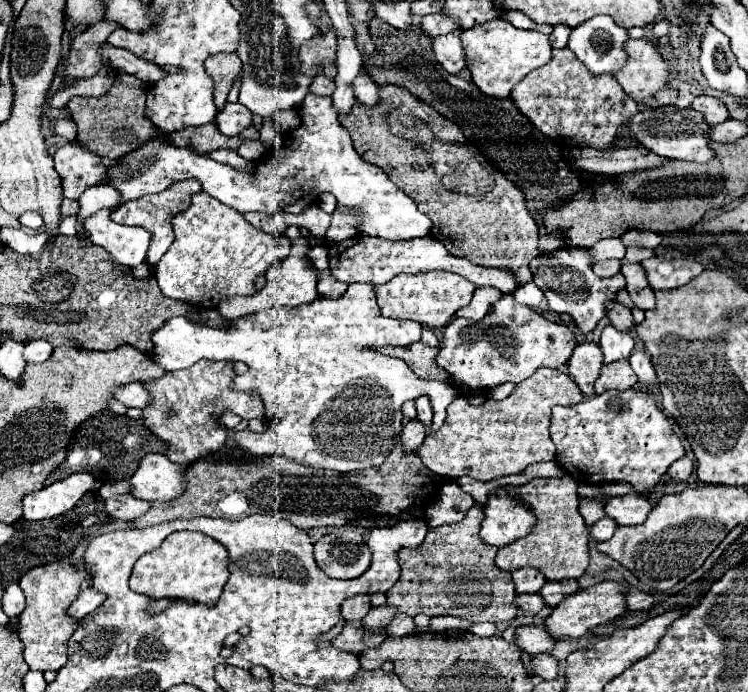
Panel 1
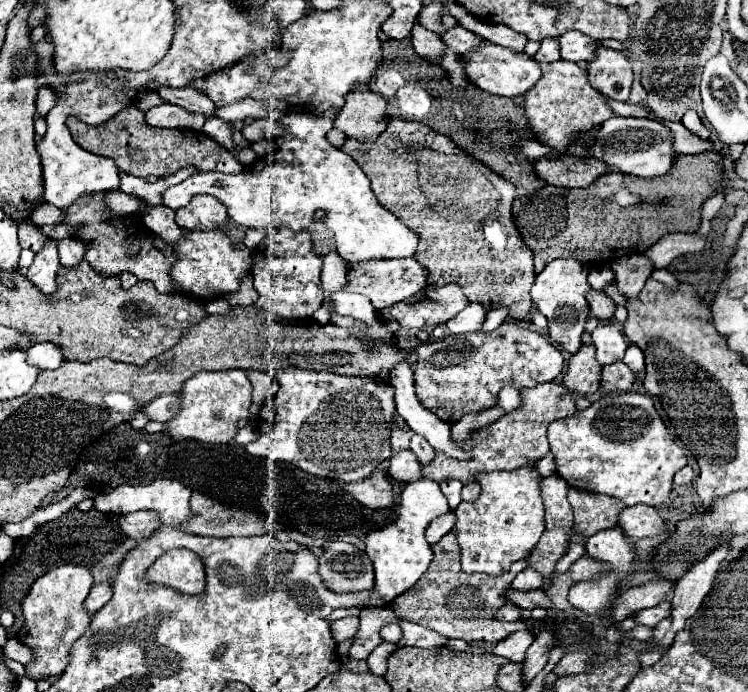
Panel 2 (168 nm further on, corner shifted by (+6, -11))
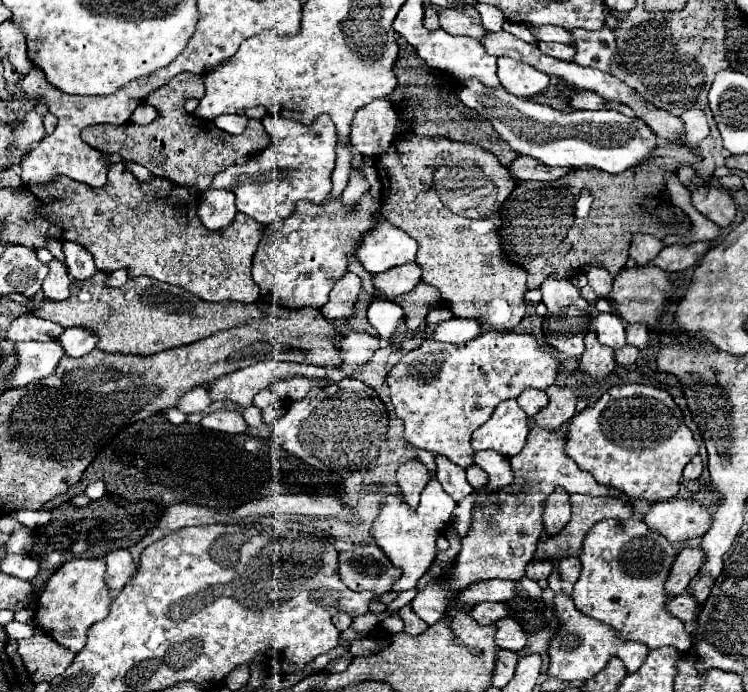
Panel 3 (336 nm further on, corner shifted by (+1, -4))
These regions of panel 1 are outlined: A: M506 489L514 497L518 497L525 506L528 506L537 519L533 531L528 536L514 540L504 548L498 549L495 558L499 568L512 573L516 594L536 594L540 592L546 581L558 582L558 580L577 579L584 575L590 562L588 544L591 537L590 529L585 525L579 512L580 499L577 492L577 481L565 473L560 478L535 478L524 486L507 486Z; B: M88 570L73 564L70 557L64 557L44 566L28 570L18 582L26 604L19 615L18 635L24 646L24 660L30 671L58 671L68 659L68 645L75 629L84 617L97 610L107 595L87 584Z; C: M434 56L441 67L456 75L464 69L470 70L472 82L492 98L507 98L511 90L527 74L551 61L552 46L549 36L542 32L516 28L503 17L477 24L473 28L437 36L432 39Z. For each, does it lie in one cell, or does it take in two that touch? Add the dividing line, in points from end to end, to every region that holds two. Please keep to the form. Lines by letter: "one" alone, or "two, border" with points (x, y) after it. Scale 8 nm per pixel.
A: two, border (512, 573), (519, 567), (531, 566), (535, 567), (546, 580)
B: two, border (86, 583), (66, 609), (72, 618), (76, 618), (79, 621)
C: two, border (460, 33), (459, 38), (464, 51), (466, 68)

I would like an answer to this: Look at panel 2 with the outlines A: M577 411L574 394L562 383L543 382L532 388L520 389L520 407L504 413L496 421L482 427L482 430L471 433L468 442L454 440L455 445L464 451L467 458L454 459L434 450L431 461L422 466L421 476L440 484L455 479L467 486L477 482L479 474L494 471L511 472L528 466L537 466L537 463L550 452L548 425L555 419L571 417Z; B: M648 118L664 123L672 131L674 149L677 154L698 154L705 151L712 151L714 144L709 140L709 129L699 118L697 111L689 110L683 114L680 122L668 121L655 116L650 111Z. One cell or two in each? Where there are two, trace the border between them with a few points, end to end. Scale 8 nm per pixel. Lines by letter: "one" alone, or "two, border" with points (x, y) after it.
A: one
B: two, border (679, 122), (700, 138), (708, 139)

